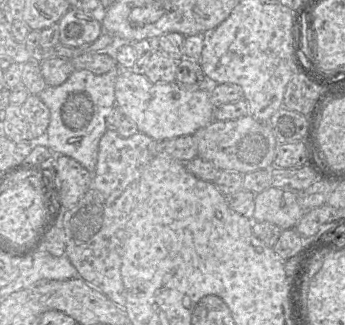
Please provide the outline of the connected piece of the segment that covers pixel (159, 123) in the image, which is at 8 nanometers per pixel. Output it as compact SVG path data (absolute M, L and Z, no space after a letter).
M120 69L115 83L116 105L133 120L138 131L155 141L193 135L214 120L215 106L209 92L209 82L197 90L181 87L176 81L152 83L140 70Z

